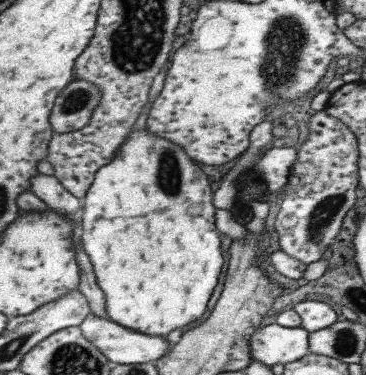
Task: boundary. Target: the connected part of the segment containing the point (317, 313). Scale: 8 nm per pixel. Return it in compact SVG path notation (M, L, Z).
M302 300L292 309L299 315L300 327L310 333L336 322L336 313L330 306L320 300Z

